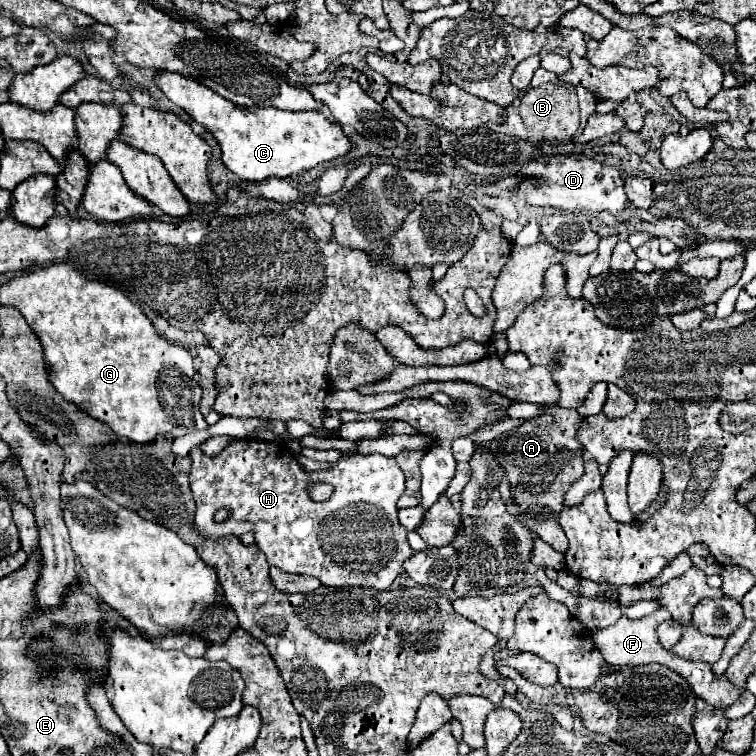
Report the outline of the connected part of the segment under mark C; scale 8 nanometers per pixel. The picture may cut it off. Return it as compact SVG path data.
M158 72L158 80L156 86L164 92L164 96L168 100L172 100L178 108L182 108L196 124L204 126L220 144L222 150L222 164L224 168L228 168L230 172L234 172L238 178L248 180L248 182L262 182L266 178L278 176L292 176L292 174L300 174L302 170L310 170L314 166L322 162L328 162L332 158L338 158L342 154L346 154L352 148L352 142L344 136L342 128L338 124L332 124L326 116L318 114L316 110L312 112L288 112L288 110L280 110L280 108L244 108L244 106L236 106L230 100L218 96L216 92L210 92L210 88L206 88L204 84L192 80L192 78L184 78L180 74L172 74L172 72Z

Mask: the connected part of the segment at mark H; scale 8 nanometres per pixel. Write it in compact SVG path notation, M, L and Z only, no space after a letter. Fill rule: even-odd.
M258 438L236 440L216 456L206 456L200 448L194 448L190 458L190 488L196 502L194 526L202 538L216 540L230 534L242 536L244 530L252 532L256 544L268 556L270 566L290 574L316 577L324 586L366 588L366 584L370 584L370 588L390 588L390 584L404 584L404 580L410 580L406 572L402 572L402 564L414 552L407 541L407 530L396 516L396 502L404 494L404 472L394 458L386 458L382 454L356 454L340 458L332 470L302 472L302 466L292 456L288 446ZM312 482L326 482L334 486L332 496L324 502L314 502L308 496L308 484ZM218 508L232 510L232 516L222 524L212 520Z

